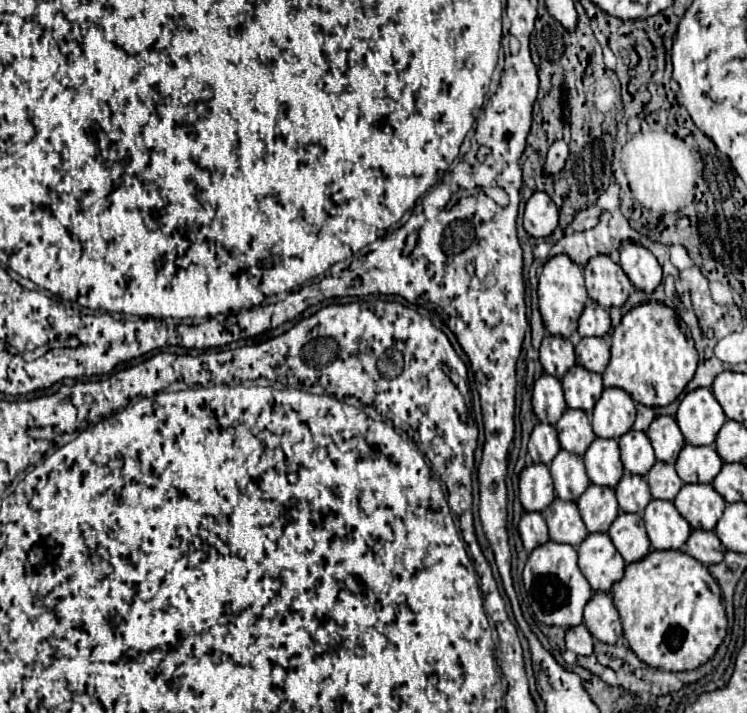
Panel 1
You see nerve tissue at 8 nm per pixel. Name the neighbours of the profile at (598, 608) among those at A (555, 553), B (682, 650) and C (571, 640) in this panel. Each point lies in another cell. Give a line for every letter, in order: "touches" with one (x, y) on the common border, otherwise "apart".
A: touches (585, 605)
B: touches (618, 614)
C: touches (588, 629)

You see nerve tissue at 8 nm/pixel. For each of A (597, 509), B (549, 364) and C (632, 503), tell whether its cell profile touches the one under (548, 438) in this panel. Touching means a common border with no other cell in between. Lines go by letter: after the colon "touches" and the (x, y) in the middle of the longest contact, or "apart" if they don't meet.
A: apart
B: apart
C: apart

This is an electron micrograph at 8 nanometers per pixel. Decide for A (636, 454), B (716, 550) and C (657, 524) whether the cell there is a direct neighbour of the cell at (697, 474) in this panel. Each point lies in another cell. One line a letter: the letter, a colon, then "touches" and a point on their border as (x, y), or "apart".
A: apart
B: apart
C: apart

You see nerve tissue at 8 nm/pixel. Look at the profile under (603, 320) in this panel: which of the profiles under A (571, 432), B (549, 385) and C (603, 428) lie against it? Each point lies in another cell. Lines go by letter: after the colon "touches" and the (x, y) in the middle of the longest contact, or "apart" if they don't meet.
A: apart
B: apart
C: apart

